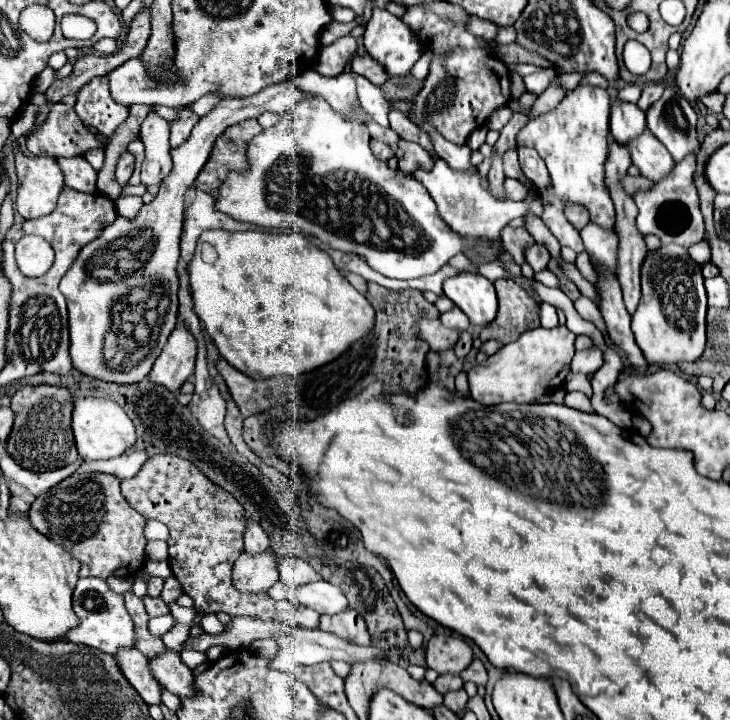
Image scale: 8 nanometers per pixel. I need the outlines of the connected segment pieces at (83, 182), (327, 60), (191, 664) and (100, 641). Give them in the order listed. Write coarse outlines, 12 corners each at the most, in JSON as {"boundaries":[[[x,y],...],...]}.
{"boundaries":[[[58,158],[66,186],[96,194],[98,172],[86,158]],[[354,36],[322,46],[316,72],[338,76],[358,50]],[[184,650],[180,654],[188,668],[208,662],[206,652]],[[80,578],[70,642],[114,656],[136,646],[124,596]]]}

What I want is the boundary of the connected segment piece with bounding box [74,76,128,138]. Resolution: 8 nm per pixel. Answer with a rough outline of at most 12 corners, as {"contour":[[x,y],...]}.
{"contour":[[104,76],[78,94],[76,114],[106,138],[128,118]]}

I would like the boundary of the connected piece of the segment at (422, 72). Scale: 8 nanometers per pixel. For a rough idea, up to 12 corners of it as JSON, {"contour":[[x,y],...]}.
{"contour":[[432,52],[424,56],[414,64],[412,74],[420,80],[420,76],[428,74]]}

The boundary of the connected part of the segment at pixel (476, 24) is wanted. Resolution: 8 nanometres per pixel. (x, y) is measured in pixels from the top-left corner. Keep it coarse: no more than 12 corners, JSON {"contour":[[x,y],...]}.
{"contour":[[470,16],[466,30],[490,42],[498,26]]}

